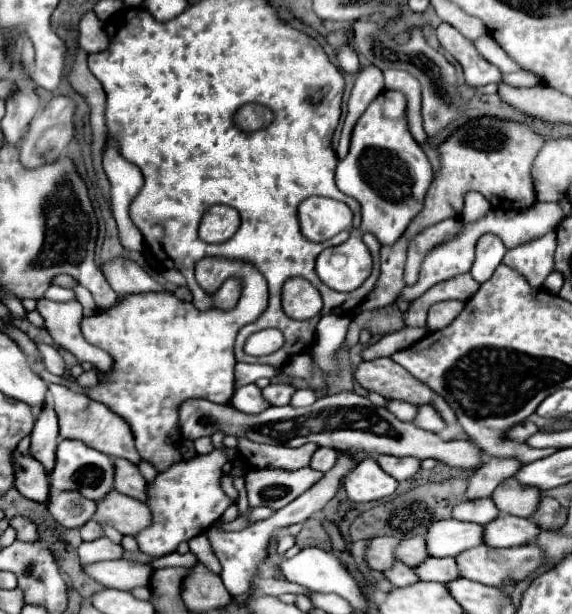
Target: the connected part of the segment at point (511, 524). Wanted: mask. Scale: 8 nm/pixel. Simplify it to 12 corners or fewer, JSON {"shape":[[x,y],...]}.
{"shape":[[501,515],[485,525],[485,545],[519,547],[539,535],[531,519]]}

